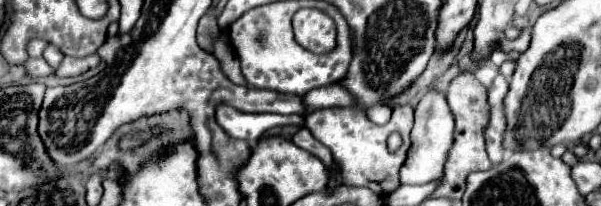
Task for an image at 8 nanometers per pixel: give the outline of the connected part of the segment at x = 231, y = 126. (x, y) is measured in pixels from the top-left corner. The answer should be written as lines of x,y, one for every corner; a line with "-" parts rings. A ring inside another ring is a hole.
226,103
216,105
216,119
224,127
224,131
236,139
258,139
276,125
304,125
304,117
296,117
296,115
286,117
286,115
272,115
272,113
248,115
248,113
240,113
238,109

